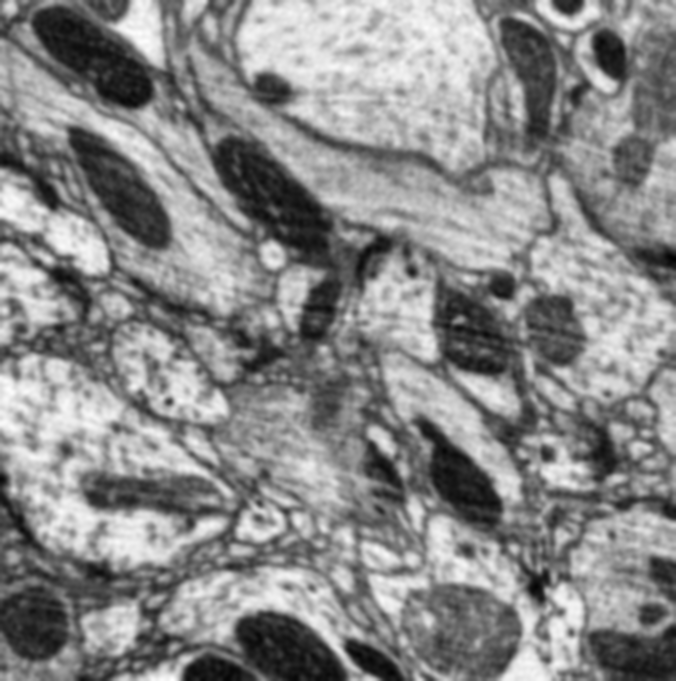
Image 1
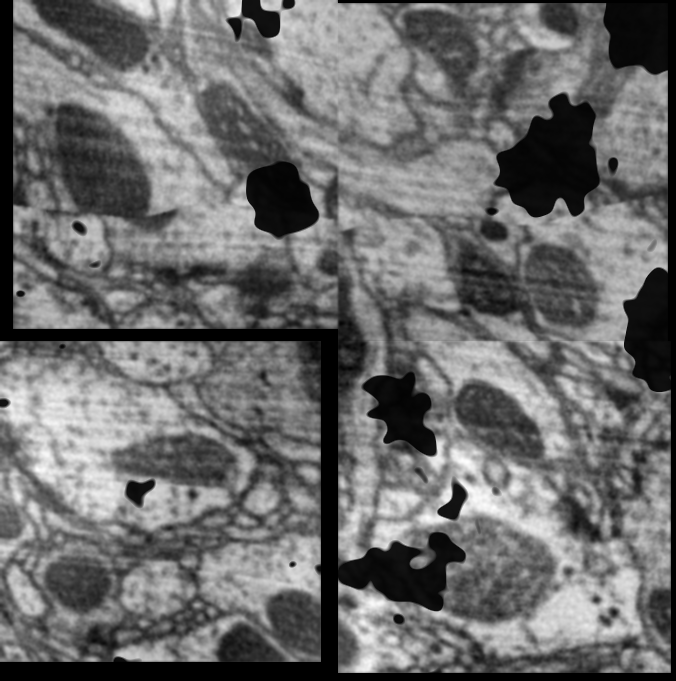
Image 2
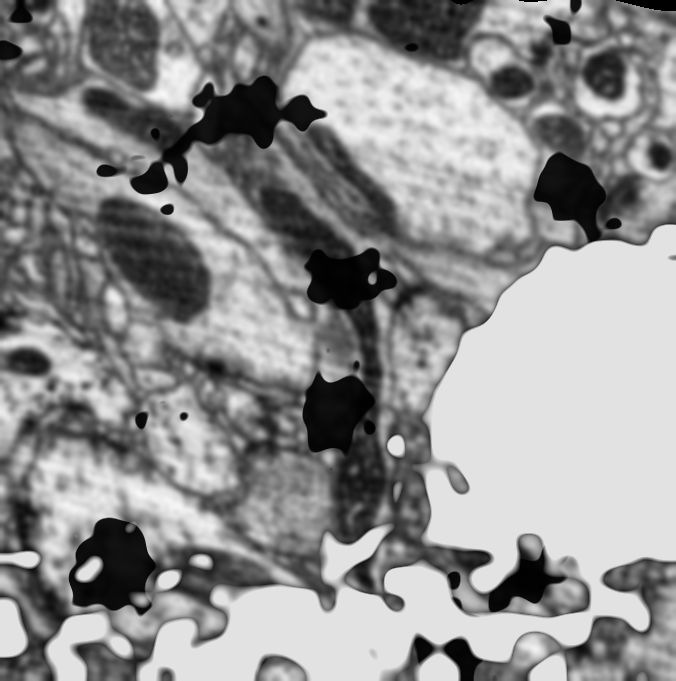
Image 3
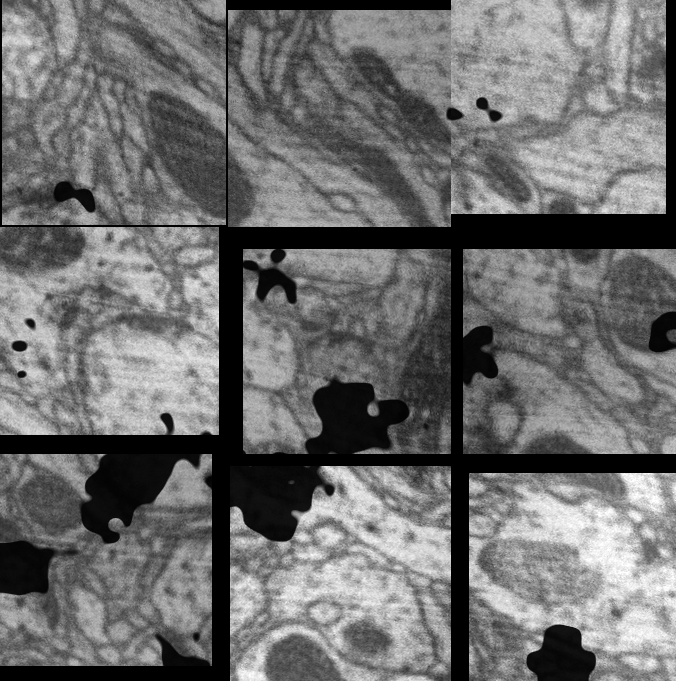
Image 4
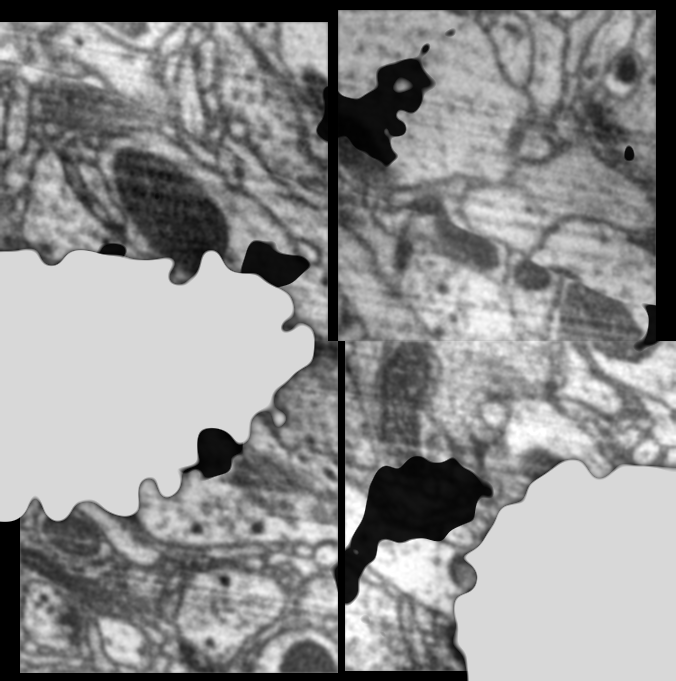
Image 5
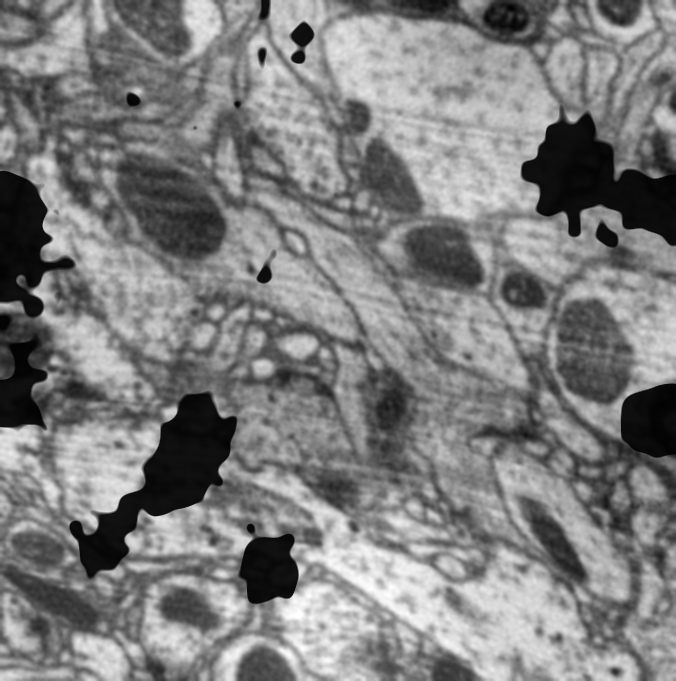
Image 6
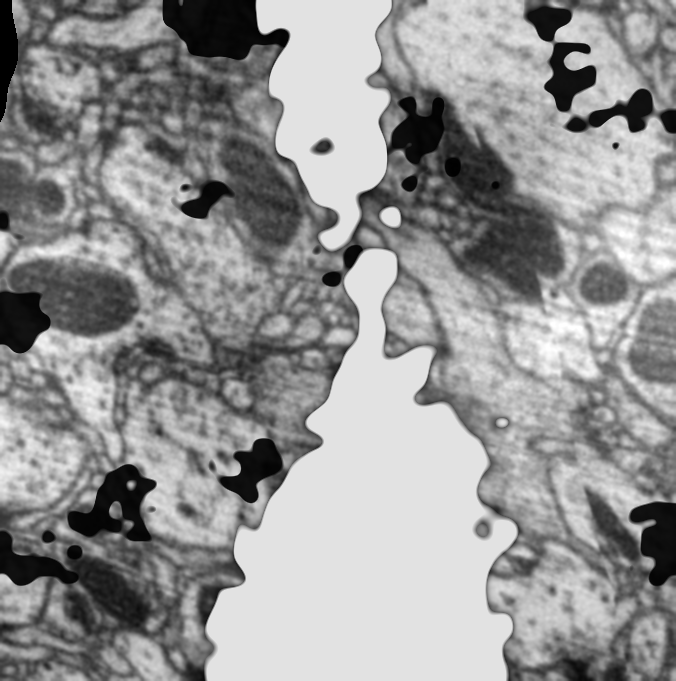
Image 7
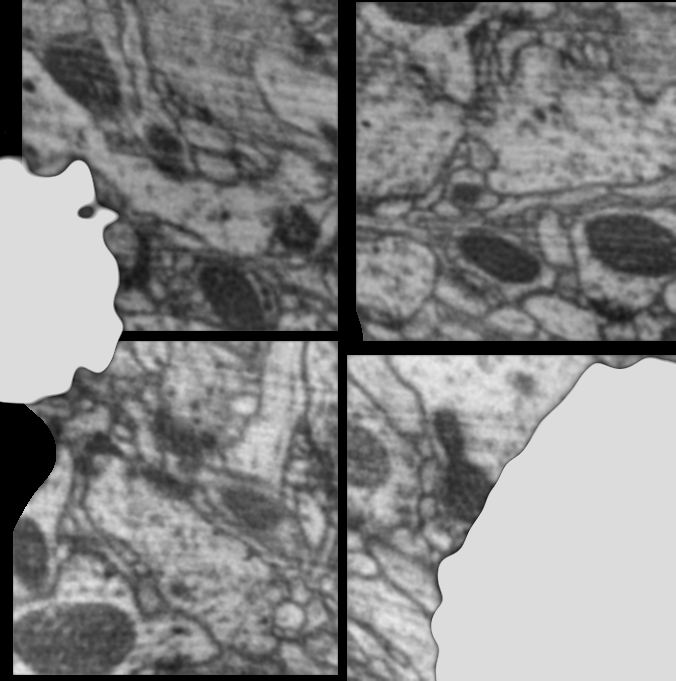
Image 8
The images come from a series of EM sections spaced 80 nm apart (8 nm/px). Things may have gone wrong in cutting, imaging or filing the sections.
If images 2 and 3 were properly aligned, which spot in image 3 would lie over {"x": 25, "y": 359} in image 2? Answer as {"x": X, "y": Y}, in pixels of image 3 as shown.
{"x": 65, "y": 427}

